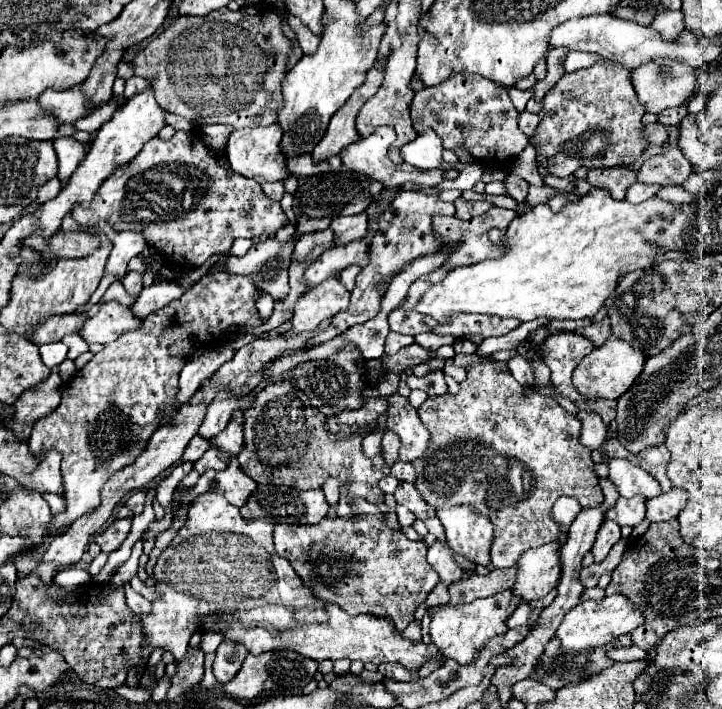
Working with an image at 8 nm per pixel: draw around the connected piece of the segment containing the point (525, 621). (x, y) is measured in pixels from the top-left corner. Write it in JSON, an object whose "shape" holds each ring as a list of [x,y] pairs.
{"shape":[[[521,603],[521,605],[513,611],[513,615],[507,619],[509,629],[521,627],[521,625],[529,625],[529,623],[531,623],[531,613],[533,613],[533,609],[531,609],[527,603]]]}

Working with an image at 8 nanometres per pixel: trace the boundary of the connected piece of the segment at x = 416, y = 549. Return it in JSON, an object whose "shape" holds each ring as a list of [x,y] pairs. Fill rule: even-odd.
{"shape":[[[357,499],[355,511],[363,511],[353,519],[325,517],[317,525],[275,525],[273,543],[279,557],[285,557],[295,573],[313,593],[335,603],[351,615],[371,613],[395,621],[395,629],[403,631],[415,617],[415,609],[425,603],[427,595],[439,583],[439,575],[427,563],[427,545],[409,541],[401,531],[393,531],[383,523],[377,505]]]}

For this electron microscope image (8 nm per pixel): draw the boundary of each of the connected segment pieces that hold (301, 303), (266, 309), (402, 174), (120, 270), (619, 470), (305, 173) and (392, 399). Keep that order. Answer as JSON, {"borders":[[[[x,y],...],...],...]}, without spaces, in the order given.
{"borders":[[[[331,277],[311,287],[297,299],[291,333],[313,331],[319,327],[321,321],[347,309],[347,305],[349,305],[349,291],[335,277]]],[[[261,293],[257,297],[257,309],[259,309],[259,315],[263,317],[263,321],[267,321],[271,317],[273,305],[275,305],[275,301],[273,301],[273,297],[269,293]]],[[[379,127],[373,135],[369,137],[361,137],[359,141],[347,145],[339,157],[343,161],[345,167],[353,169],[353,171],[359,171],[363,175],[369,175],[373,179],[377,179],[379,183],[383,183],[385,187],[399,187],[399,185],[405,185],[405,183],[417,183],[421,187],[437,187],[441,181],[445,181],[445,169],[439,167],[439,169],[429,169],[429,171],[423,171],[423,169],[415,169],[413,165],[407,165],[407,163],[393,163],[389,157],[387,157],[387,151],[391,147],[391,143],[395,141],[395,131],[391,127]]],[[[99,221],[97,229],[103,231],[109,237],[109,241],[113,243],[113,251],[109,255],[105,273],[115,273],[115,275],[123,277],[129,259],[139,255],[147,247],[147,239],[135,231],[115,231],[115,229],[111,229],[111,225],[107,221]]],[[[609,459],[609,479],[617,485],[621,497],[643,495],[647,499],[661,495],[661,487],[657,479],[653,479],[647,471],[633,465],[627,459]]],[[[309,153],[299,155],[299,157],[291,157],[287,163],[289,163],[291,175],[295,175],[295,177],[309,177],[309,175],[317,175],[317,173],[323,173],[323,171],[329,169],[327,161],[315,163]]],[[[393,393],[385,397],[389,403],[387,407],[387,421],[385,429],[393,431],[401,439],[401,449],[399,449],[399,461],[415,461],[421,457],[427,449],[429,433],[421,425],[421,419],[417,415],[417,409],[411,407],[407,397],[401,397],[399,393]]]]}

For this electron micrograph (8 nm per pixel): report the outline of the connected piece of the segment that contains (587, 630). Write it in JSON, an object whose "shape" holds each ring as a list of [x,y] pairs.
{"shape":[[[611,595],[603,597],[601,601],[581,601],[575,609],[571,609],[563,623],[557,629],[557,637],[561,641],[563,651],[583,651],[589,647],[603,647],[605,643],[617,639],[619,635],[631,633],[639,625],[643,625],[643,613],[625,597],[625,595]]]}

